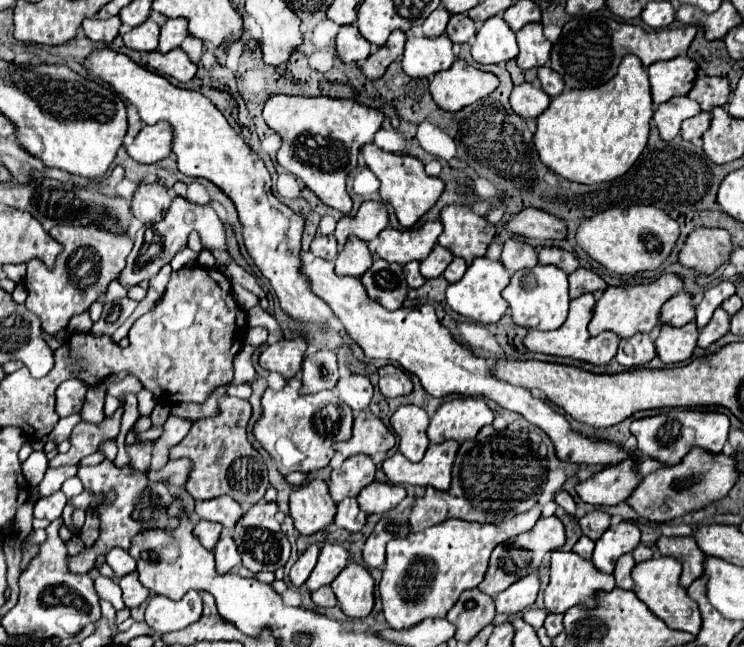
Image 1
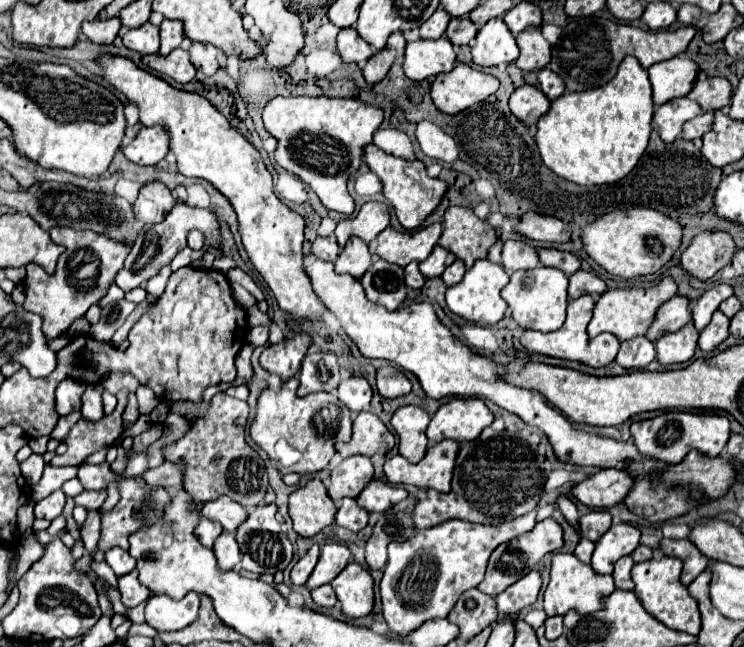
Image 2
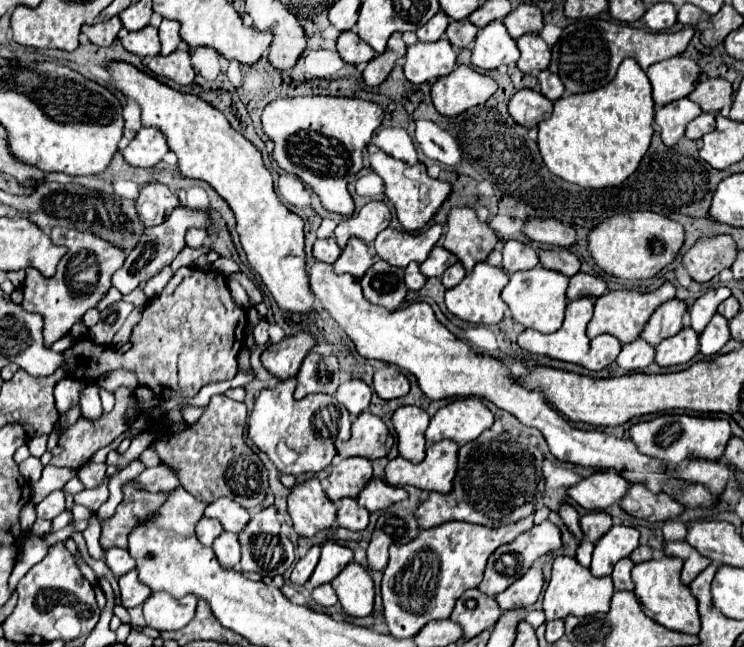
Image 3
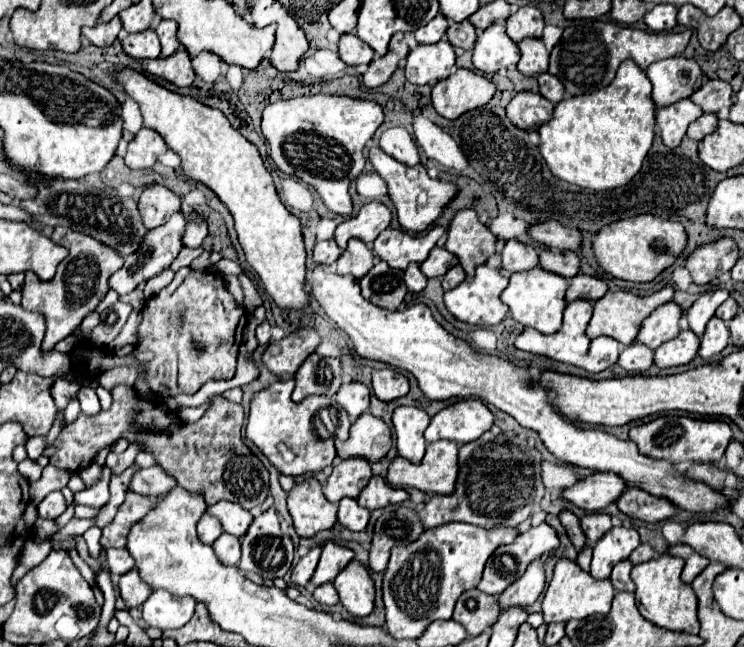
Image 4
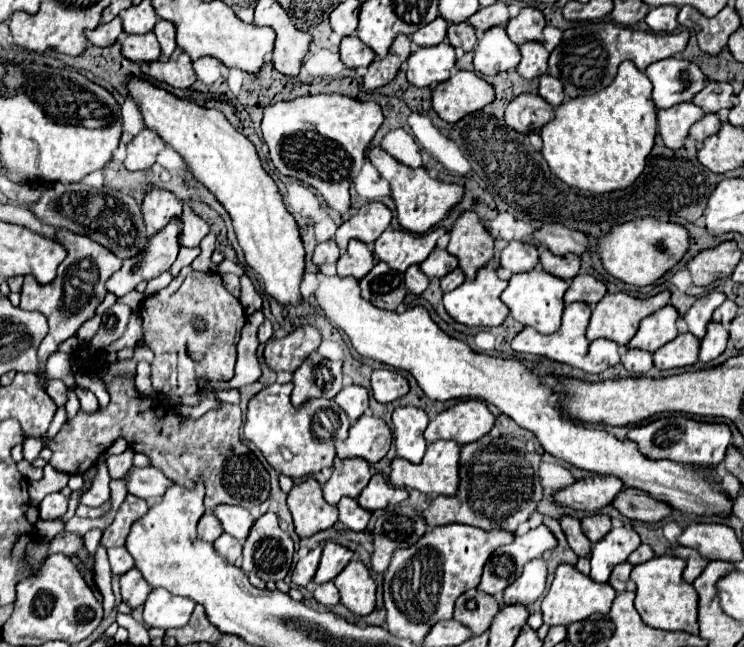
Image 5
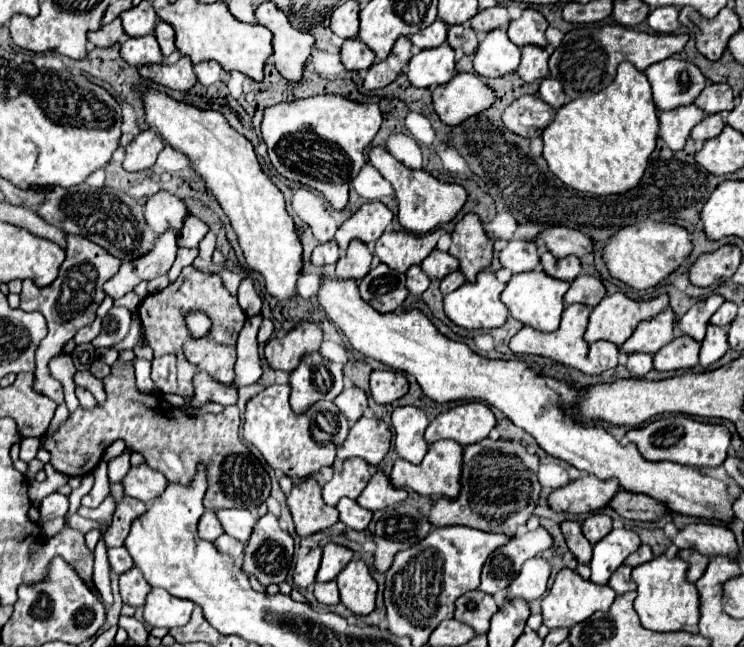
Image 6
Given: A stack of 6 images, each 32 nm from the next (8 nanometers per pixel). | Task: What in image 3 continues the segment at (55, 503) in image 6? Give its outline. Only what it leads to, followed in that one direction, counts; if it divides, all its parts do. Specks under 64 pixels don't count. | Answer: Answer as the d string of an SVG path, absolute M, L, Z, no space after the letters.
M56 490L52 494L48 494L38 506L36 506L36 512L38 512L38 518L46 518L46 520L54 520L58 514L64 512L64 492L62 490Z

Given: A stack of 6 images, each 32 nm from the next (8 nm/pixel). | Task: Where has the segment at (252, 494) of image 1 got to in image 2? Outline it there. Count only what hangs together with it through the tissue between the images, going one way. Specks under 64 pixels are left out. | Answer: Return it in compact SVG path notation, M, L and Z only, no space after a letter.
M216 394L208 412L192 422L190 430L170 446L162 448L166 462L184 464L184 490L196 502L210 502L218 496L230 496L244 508L256 508L268 490L268 474L262 458L246 444L244 428L248 422L248 404L226 394Z

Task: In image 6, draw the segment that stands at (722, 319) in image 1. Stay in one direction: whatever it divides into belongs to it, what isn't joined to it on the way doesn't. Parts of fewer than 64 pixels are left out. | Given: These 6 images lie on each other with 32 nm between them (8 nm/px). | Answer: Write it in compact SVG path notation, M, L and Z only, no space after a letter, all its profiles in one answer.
M710 324L706 330L706 338L702 342L702 350L700 350L700 366L708 368L716 360L720 360L726 354L726 350L728 350L726 330Z

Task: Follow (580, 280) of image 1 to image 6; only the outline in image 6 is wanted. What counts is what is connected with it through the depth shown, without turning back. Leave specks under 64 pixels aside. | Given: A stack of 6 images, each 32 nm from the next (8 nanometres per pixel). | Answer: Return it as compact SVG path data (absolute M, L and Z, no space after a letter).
M578 276L564 296L566 304L584 304L594 308L606 296L604 284L594 276Z

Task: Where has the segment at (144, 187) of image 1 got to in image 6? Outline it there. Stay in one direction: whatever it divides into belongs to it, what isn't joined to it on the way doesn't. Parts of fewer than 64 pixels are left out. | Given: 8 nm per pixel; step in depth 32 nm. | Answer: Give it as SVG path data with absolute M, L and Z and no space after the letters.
M158 192L146 202L144 216L148 226L160 236L160 232L166 232L168 228L176 228L176 232L180 232L180 228L184 226L186 214L188 214L186 204L180 198L176 198L170 192Z

